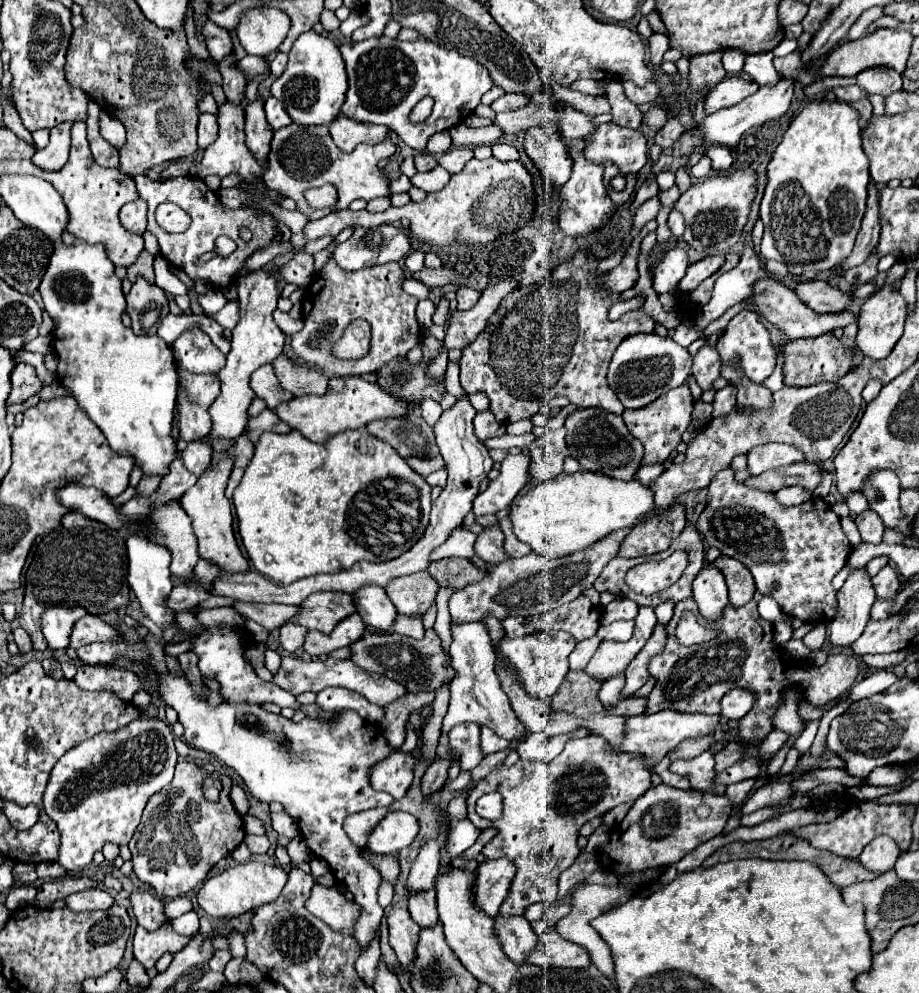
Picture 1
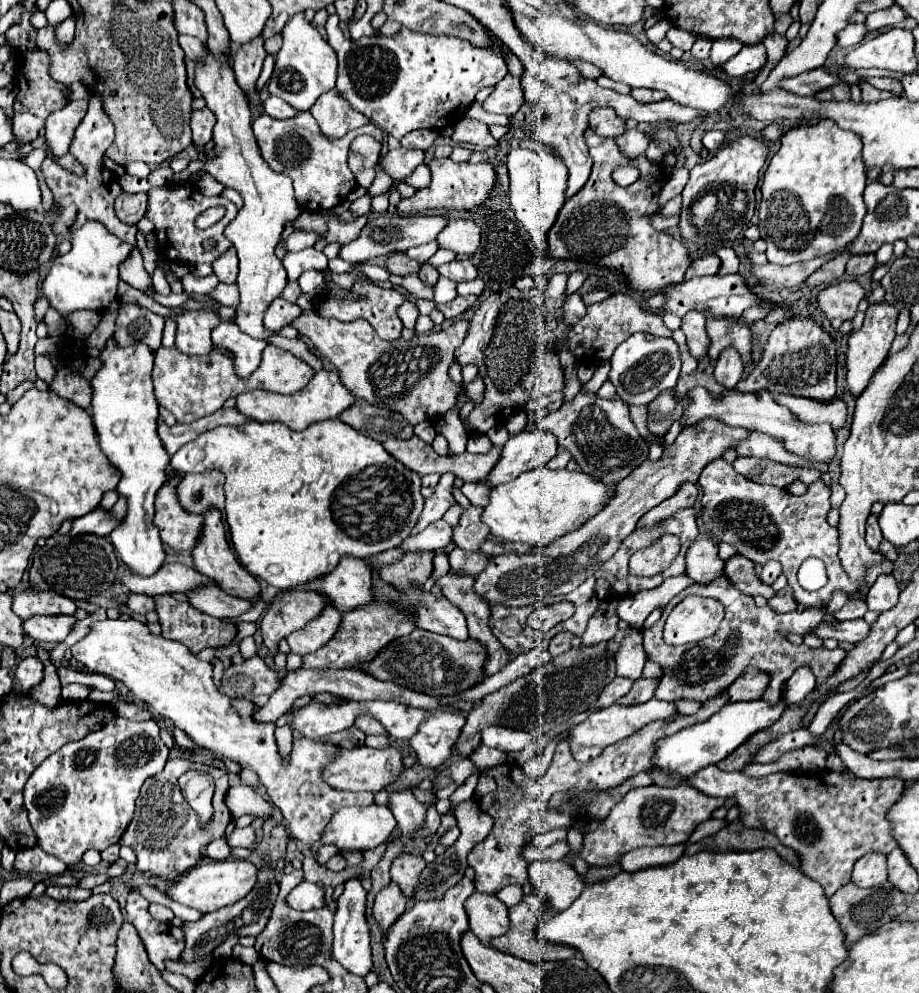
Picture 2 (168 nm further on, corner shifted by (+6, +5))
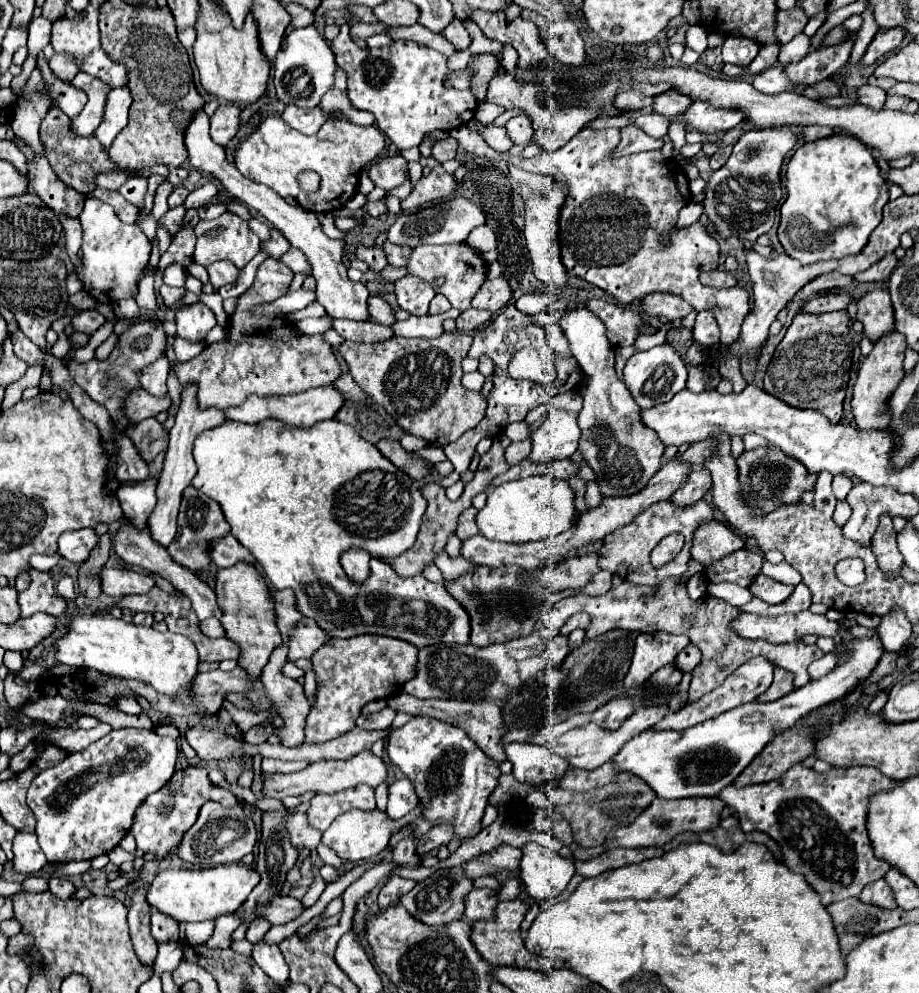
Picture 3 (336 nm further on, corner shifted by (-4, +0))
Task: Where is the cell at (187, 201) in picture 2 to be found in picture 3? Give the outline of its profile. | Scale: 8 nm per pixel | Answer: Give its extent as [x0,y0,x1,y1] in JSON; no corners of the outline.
[192,212,260,268]

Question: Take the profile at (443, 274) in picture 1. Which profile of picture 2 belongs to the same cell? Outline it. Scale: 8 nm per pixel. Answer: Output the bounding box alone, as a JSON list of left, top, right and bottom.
[386,251,420,275]

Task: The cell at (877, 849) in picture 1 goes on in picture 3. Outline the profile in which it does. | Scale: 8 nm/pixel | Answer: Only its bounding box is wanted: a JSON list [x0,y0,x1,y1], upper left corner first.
[860,878,896,908]

